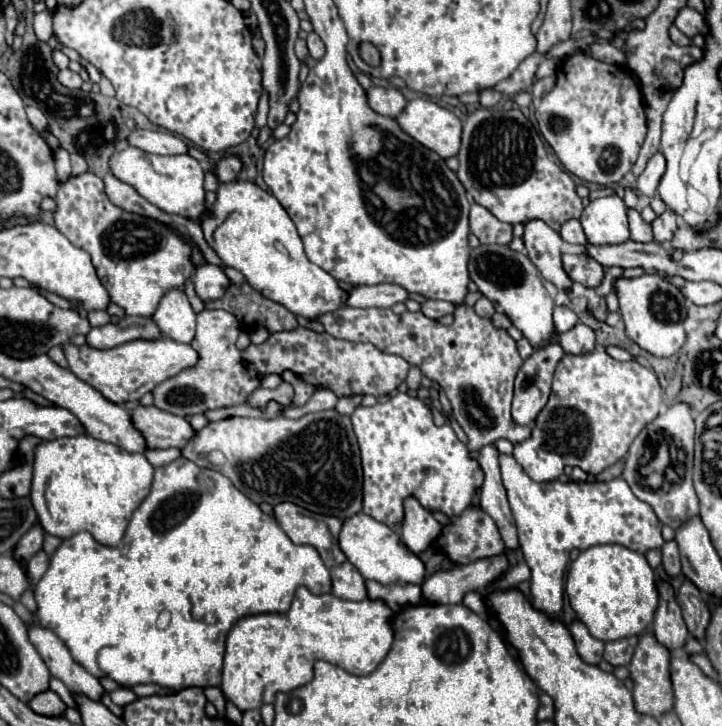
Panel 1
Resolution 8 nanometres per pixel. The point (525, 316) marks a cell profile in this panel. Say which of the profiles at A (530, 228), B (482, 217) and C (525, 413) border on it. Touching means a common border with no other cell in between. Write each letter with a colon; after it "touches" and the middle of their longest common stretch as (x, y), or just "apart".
A: touches (536, 268)
B: touches (495, 243)
C: touches (549, 344)

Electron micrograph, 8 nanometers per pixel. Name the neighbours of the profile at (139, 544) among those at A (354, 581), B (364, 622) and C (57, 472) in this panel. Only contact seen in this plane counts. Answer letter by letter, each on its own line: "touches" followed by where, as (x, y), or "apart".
A: touches (330, 580)
B: touches (264, 613)
C: touches (126, 527)

